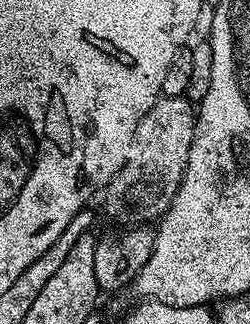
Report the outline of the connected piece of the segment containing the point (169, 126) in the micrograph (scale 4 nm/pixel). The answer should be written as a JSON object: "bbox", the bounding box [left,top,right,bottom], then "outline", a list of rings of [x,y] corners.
{"bbox":[105,98,196,224],"outline":[[[164,98],[152,104],[152,108],[140,120],[128,148],[126,164],[105,187],[106,214],[122,224],[150,224],[161,219],[172,204],[182,183],[188,164],[188,152],[194,139],[196,106],[189,98]]]}

